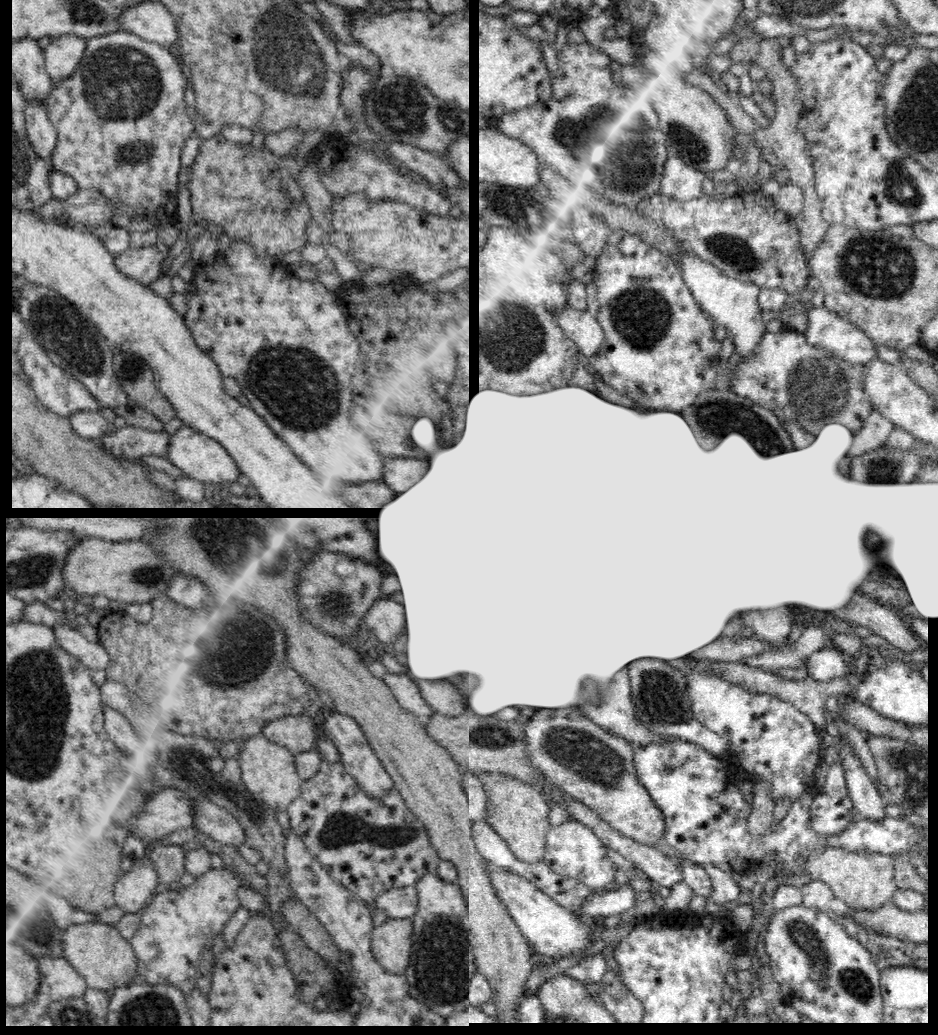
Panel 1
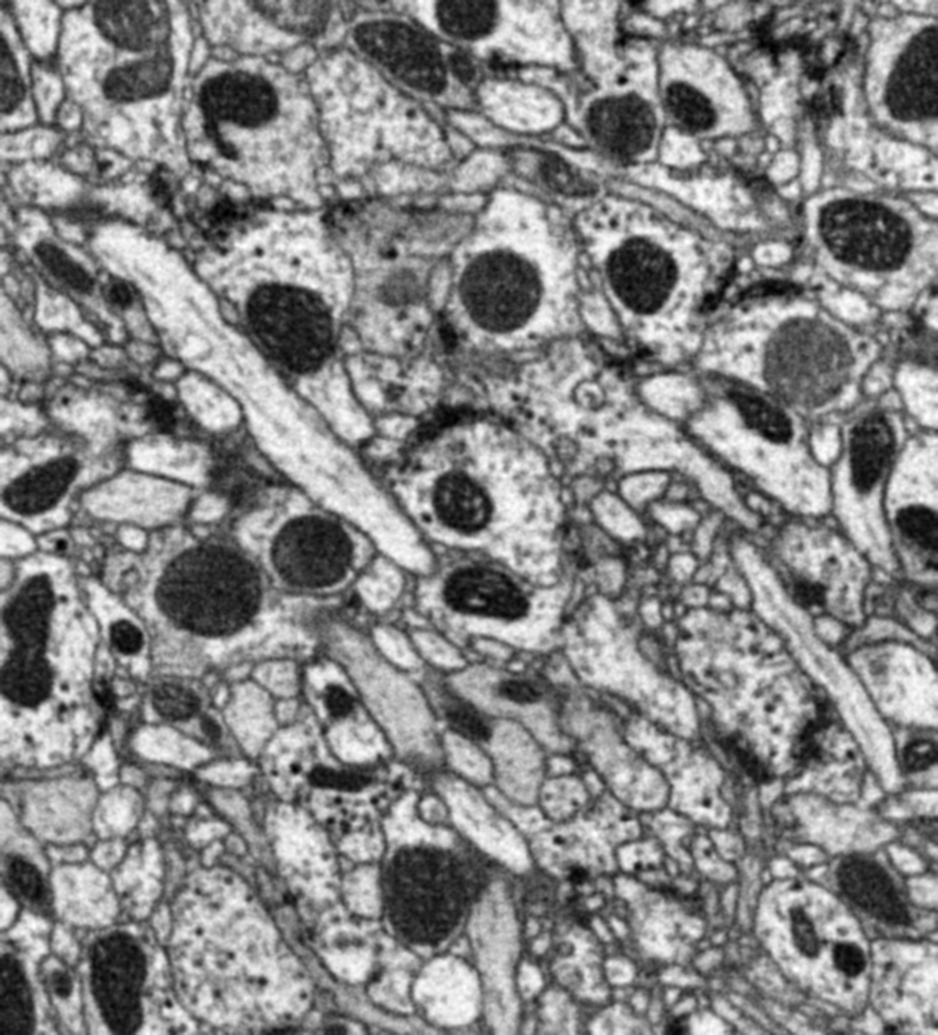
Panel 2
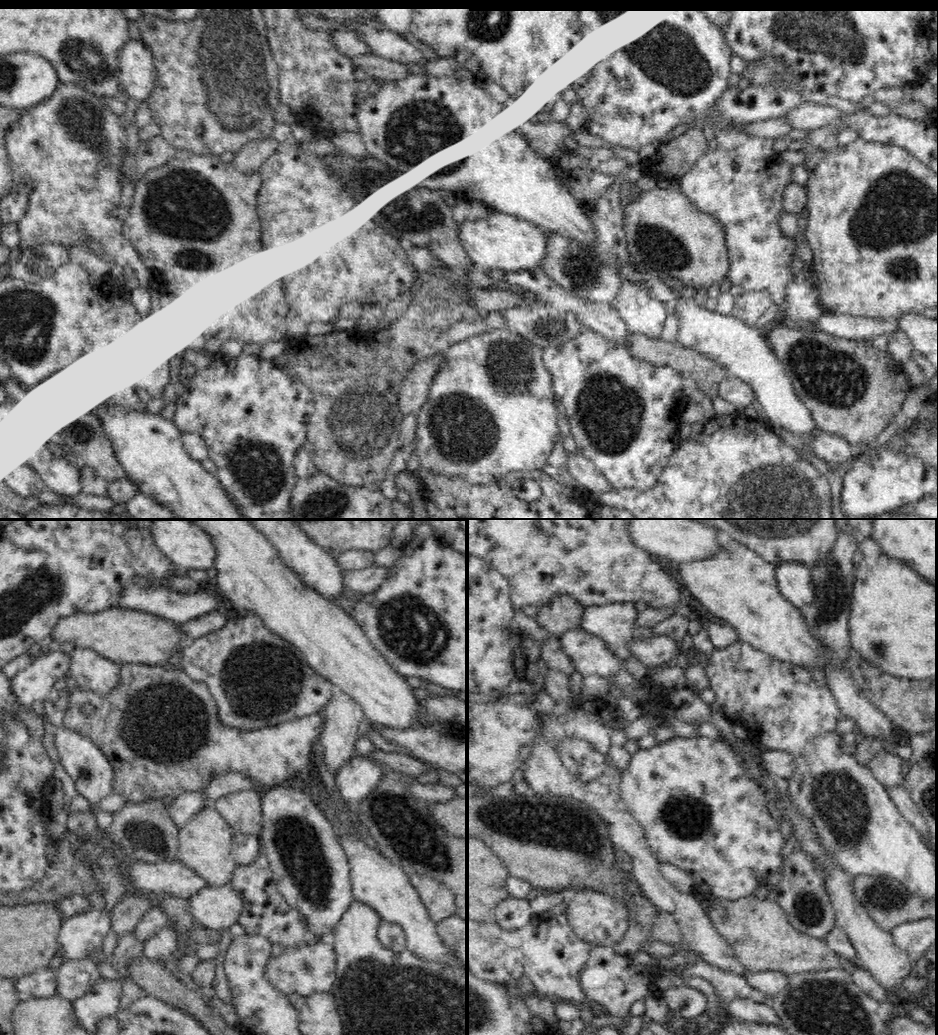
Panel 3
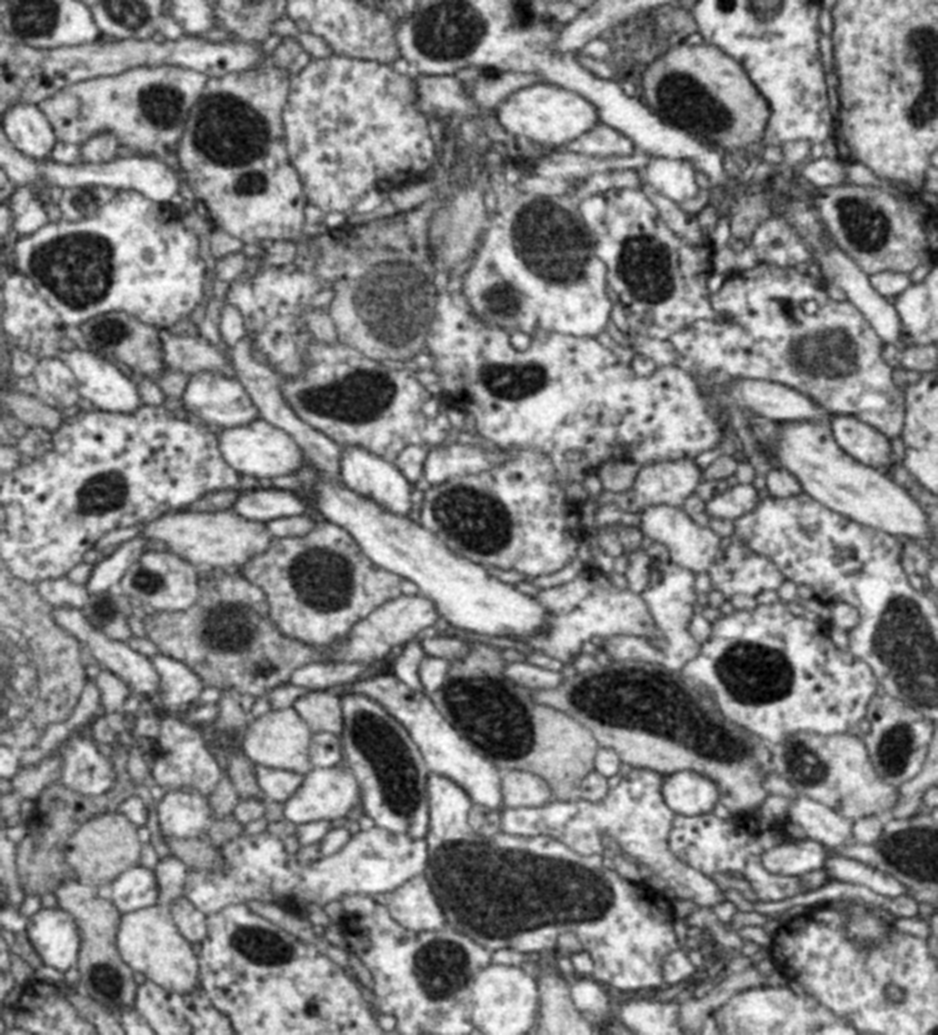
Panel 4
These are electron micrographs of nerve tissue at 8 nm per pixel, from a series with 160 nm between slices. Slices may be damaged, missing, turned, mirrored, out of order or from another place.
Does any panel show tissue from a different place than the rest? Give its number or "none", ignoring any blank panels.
none

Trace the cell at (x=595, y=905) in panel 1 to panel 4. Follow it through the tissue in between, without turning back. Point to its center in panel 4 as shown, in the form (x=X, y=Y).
(x=705, y=843)

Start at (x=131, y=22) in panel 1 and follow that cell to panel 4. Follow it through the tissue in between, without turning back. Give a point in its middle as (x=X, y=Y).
(x=188, y=7)

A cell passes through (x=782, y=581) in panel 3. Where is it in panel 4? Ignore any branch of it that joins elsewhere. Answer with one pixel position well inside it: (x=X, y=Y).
(x=868, y=446)

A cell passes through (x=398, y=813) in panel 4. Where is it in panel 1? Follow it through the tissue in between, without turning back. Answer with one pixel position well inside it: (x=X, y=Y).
(x=358, y=758)

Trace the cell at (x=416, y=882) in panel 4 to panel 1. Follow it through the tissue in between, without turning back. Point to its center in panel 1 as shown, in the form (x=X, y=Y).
(x=392, y=944)

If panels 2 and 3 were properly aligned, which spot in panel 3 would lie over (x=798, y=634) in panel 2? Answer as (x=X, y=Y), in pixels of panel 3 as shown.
(x=752, y=767)

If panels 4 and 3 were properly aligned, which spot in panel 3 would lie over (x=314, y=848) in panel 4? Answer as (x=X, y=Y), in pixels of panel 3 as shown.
(x=232, y=951)

